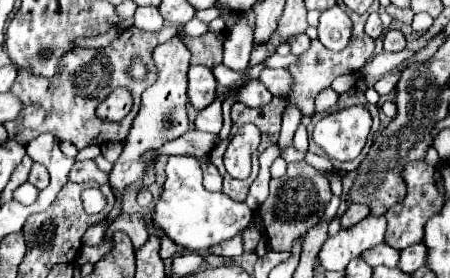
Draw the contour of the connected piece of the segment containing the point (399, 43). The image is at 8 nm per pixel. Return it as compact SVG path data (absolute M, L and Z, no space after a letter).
M389 29L383 39L385 51L401 51L405 47L405 35L401 29Z

